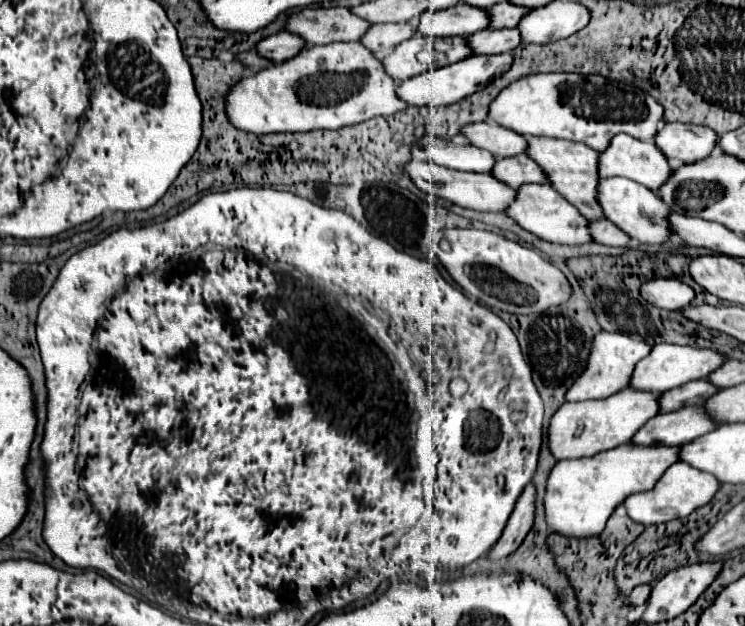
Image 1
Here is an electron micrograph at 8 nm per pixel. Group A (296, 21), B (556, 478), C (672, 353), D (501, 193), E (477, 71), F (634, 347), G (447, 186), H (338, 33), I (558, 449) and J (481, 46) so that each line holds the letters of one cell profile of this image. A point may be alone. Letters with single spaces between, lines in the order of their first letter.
A H
B
C
D G
E
F
I
J

